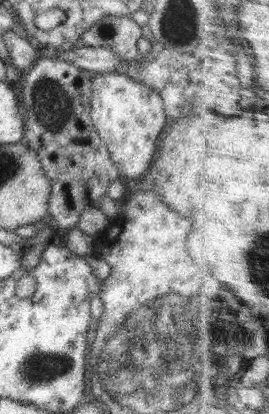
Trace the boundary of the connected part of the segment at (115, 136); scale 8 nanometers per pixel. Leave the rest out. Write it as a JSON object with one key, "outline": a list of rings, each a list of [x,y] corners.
{"outline":[[[120,72],[97,73],[91,82],[91,89],[90,107],[92,107],[94,128],[106,144],[110,158],[115,162],[119,174],[125,181],[131,182],[141,177],[150,168],[154,153],[159,150],[160,138],[169,125],[170,121],[166,116],[163,98],[153,88],[136,82]]]}

